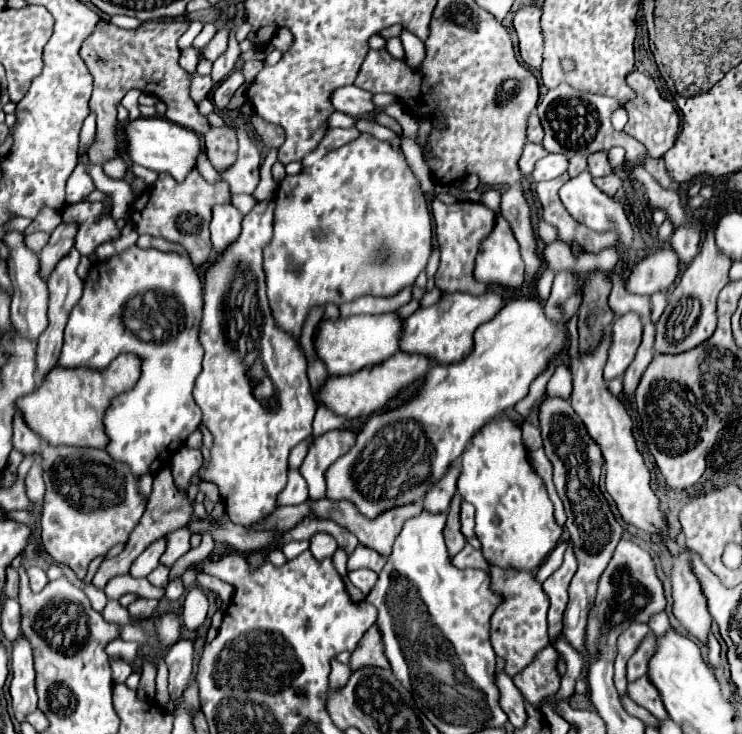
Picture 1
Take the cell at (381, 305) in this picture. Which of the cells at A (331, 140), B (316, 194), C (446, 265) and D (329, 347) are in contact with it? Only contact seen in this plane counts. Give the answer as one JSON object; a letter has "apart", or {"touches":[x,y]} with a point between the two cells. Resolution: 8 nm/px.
{"A":"apart","B":{"touches":[376,296]},"C":"apart","D":{"touches":[369,314]}}

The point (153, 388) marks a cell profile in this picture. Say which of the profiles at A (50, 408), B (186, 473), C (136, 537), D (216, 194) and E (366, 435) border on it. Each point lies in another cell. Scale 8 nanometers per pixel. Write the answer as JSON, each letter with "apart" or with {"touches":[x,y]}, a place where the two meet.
{"A":{"touches":[115,396]},"B":{"touches":[175,453]},"C":{"touches":[160,469]},"D":{"touches":[191,261]},"E":"apart"}

